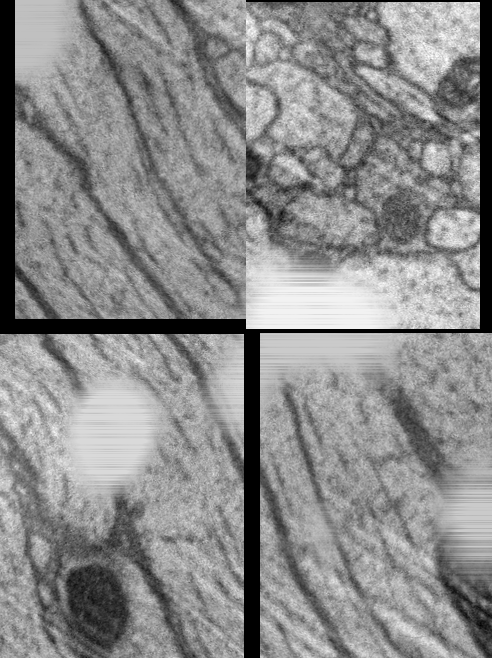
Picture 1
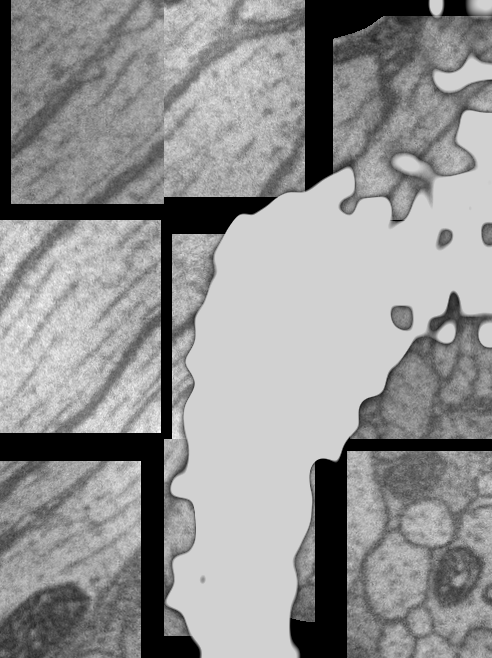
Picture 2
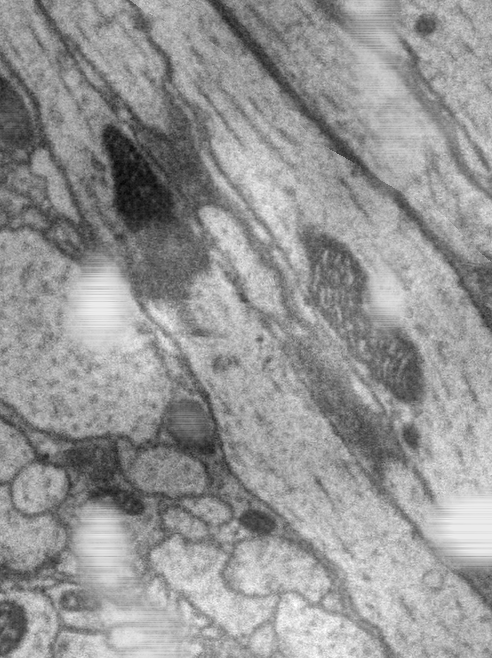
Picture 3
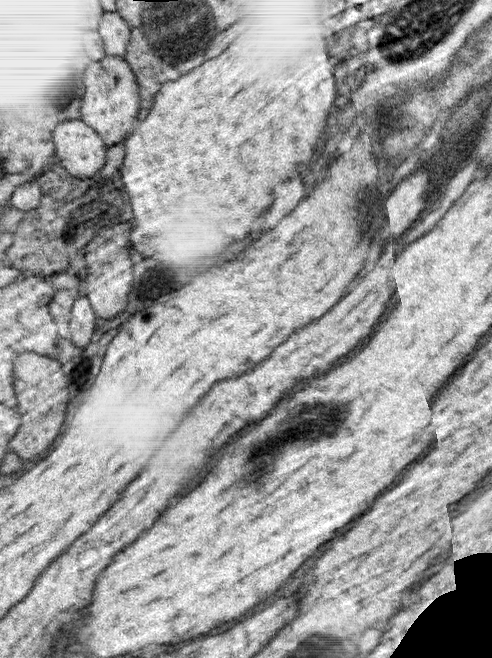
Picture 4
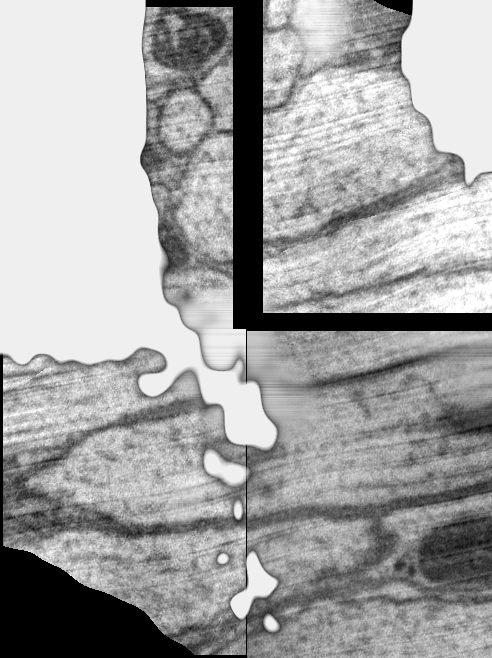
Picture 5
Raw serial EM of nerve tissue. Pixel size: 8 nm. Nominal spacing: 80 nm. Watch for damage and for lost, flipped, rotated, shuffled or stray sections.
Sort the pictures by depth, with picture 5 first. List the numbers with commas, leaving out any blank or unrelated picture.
5, 1, 2, 4, 3

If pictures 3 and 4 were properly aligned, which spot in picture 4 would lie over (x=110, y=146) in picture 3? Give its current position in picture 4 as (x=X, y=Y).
(x=404, y=137)

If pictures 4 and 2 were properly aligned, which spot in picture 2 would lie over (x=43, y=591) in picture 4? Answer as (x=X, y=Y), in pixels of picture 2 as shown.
(x=452, y=101)

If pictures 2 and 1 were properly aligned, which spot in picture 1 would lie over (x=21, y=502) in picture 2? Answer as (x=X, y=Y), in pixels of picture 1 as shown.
(x=333, y=583)

